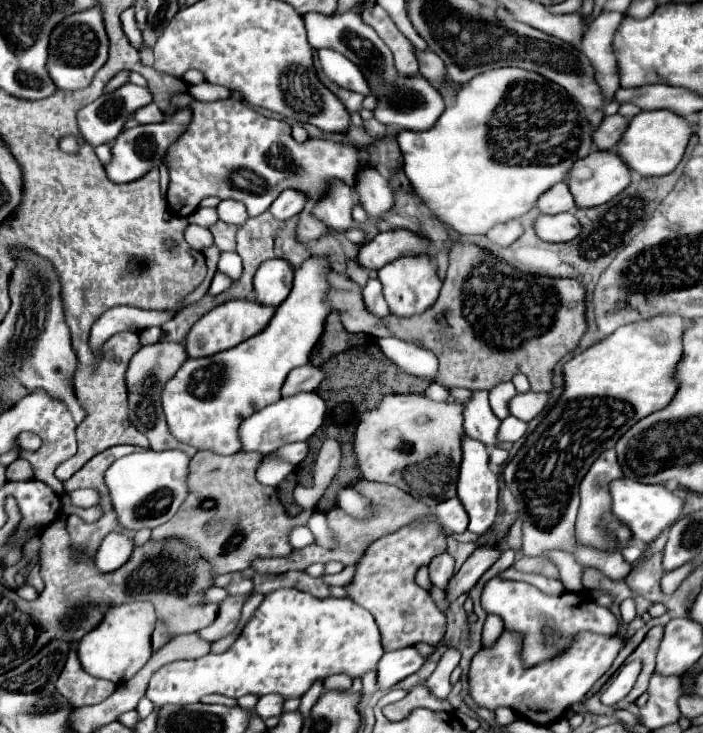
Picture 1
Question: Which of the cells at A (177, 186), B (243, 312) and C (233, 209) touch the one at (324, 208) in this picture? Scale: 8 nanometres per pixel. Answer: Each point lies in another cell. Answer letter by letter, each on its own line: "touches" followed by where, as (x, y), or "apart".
A: touches (330, 190)
B: apart
C: apart

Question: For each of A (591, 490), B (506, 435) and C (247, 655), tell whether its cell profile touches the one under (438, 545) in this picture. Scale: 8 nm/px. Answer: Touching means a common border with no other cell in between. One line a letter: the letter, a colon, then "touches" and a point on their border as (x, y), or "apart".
A: apart
B: apart
C: touches (372, 617)

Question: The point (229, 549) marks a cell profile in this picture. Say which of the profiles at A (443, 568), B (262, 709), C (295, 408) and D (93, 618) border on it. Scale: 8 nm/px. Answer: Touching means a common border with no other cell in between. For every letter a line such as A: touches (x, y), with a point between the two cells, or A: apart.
A: apart
B: apart
C: touches (253, 451)
D: touches (189, 546)

